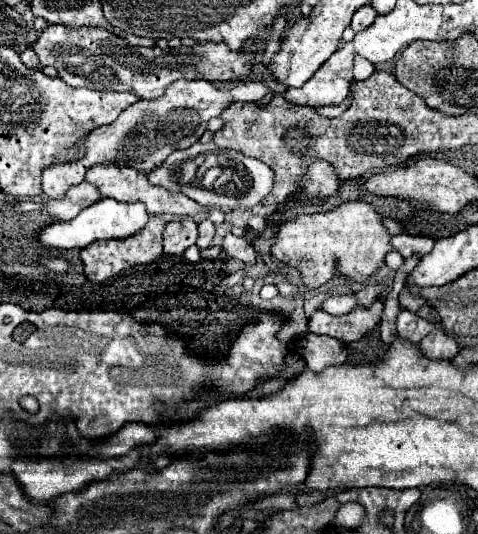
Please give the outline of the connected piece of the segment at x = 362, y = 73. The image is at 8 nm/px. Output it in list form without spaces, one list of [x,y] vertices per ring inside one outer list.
[[[356,58],[356,62],[354,62],[354,80],[366,80],[366,78],[372,76],[372,72],[374,72],[374,66],[368,64],[368,60]]]

